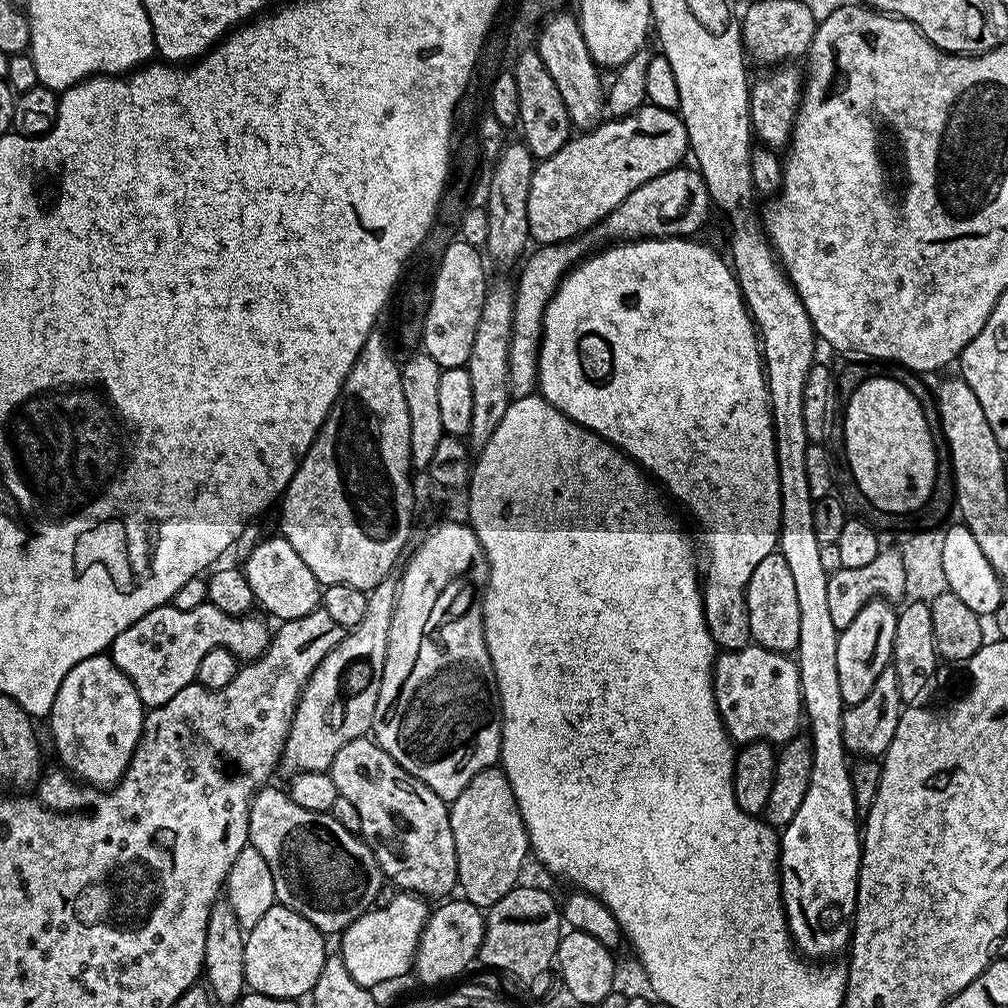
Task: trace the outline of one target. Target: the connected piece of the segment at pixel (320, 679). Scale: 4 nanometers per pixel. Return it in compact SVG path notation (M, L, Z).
M396 574L382 578L378 586L370 589L366 618L362 618L358 627L351 629L342 642L322 658L318 670L314 670L310 682L302 690L284 743L282 764L289 768L289 773L328 772L334 754L338 754L346 742L361 739L371 729L399 589L400 577Z

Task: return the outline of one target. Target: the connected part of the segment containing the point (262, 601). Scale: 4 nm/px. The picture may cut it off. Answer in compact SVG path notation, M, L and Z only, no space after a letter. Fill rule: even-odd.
M268 536L257 543L244 561L242 571L247 576L247 582L259 607L262 606L267 615L272 614L278 618L277 621L302 618L321 605L322 584L317 573L310 570L283 536Z

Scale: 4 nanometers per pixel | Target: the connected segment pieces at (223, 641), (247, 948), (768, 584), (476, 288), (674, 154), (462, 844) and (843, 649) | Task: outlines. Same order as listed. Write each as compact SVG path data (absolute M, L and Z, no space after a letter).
M169 602L138 618L134 626L126 626L126 630L114 638L110 655L114 666L118 666L118 670L130 678L134 690L138 690L145 709L151 710L170 702L178 690L195 681L198 662L202 662L210 650L225 648L240 662L257 660L268 648L270 627L263 615L256 615L231 616L207 602L192 610L180 610Z
M279 902L273 904L266 914L258 921L258 926L247 929L244 938L244 982L251 991L266 994L270 998L286 998L300 1000L311 993L313 986L318 982L318 974L322 974L326 951L324 952L325 933L315 928L302 914L290 910Z
M779 550L766 554L754 574L750 574L748 588L744 591L748 607L748 635L764 648L785 654L795 653L798 646L798 593L786 558Z
M455 239L450 246L446 246L446 254L442 254L440 267L436 269L436 274L430 289L430 299L428 301L428 317L424 323L424 343L423 351L427 352L434 362L438 362L441 370L445 368L463 368L470 358L470 346L474 346L474 330L478 330L478 318L482 314L484 305L484 260L480 257L481 249L474 244L468 244L465 240Z
M647 102L629 116L617 116L602 122L597 128L573 135L558 154L535 165L530 182L530 202L526 206L529 237L540 246L576 239L606 219L629 194L642 186L642 182L650 182L650 178L658 178L658 174L666 174L666 170L681 167L689 152L686 126L679 111Z
M493 766L474 774L466 790L451 801L448 817L454 834L459 891L464 891L461 892L463 899L481 910L492 908L494 902L506 898L506 894L521 883L520 871L524 868L524 859L530 856L528 831L503 767Z
M872 600L862 610L858 610L858 618L850 622L850 626L840 629L838 638L838 687L842 689L845 705L857 704L870 694L874 682L878 682L878 674L889 667L894 646L894 630L896 629L897 609L887 600Z

